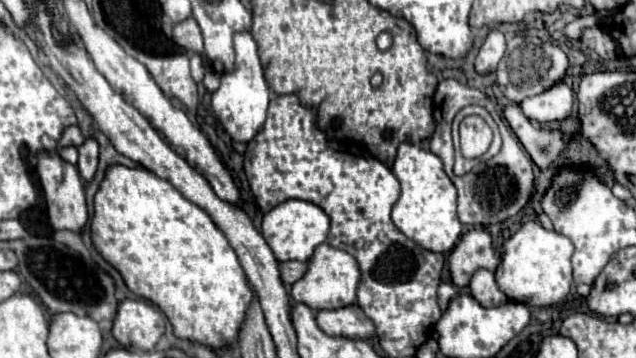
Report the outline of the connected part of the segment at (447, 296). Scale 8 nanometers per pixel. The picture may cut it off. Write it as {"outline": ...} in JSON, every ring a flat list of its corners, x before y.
{"outline":[[442,283,442,285,438,287,438,301,440,301,442,311,446,309,448,301,450,301,452,297,456,297,456,293,458,293,458,287,454,287,452,283]]}

